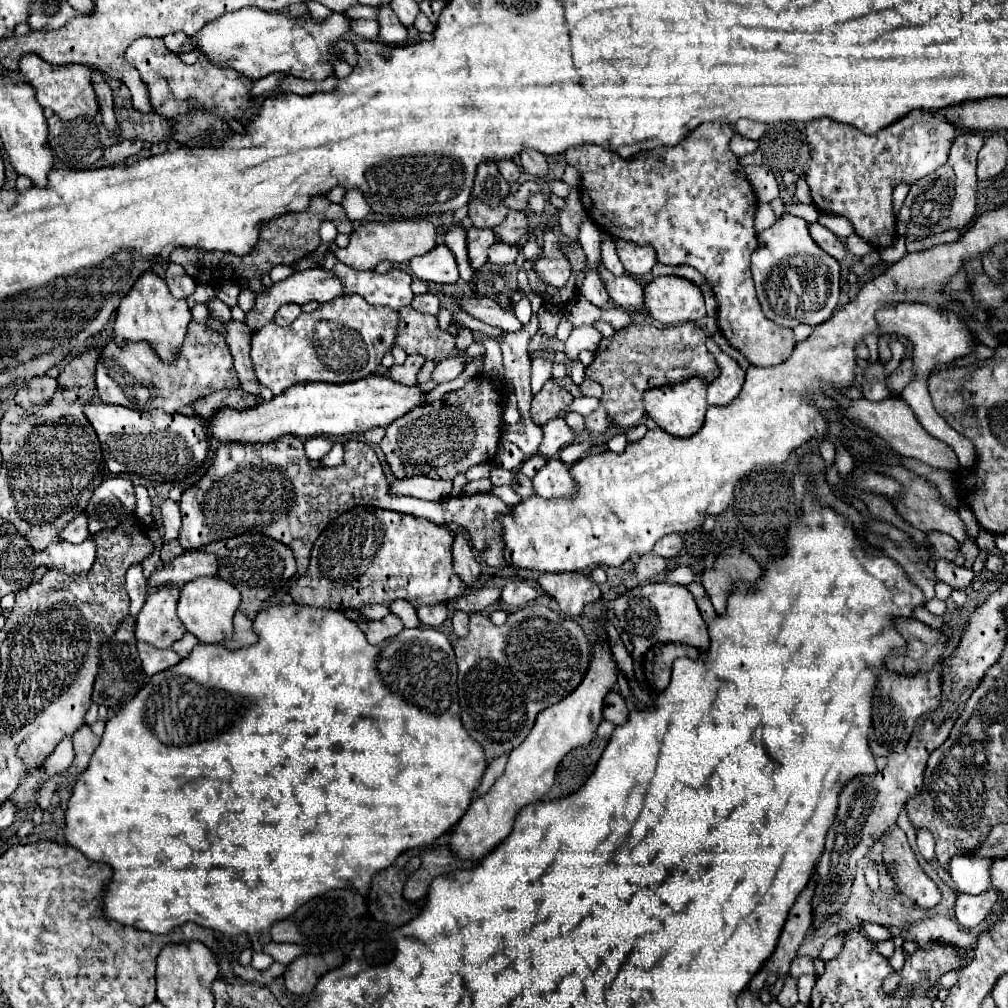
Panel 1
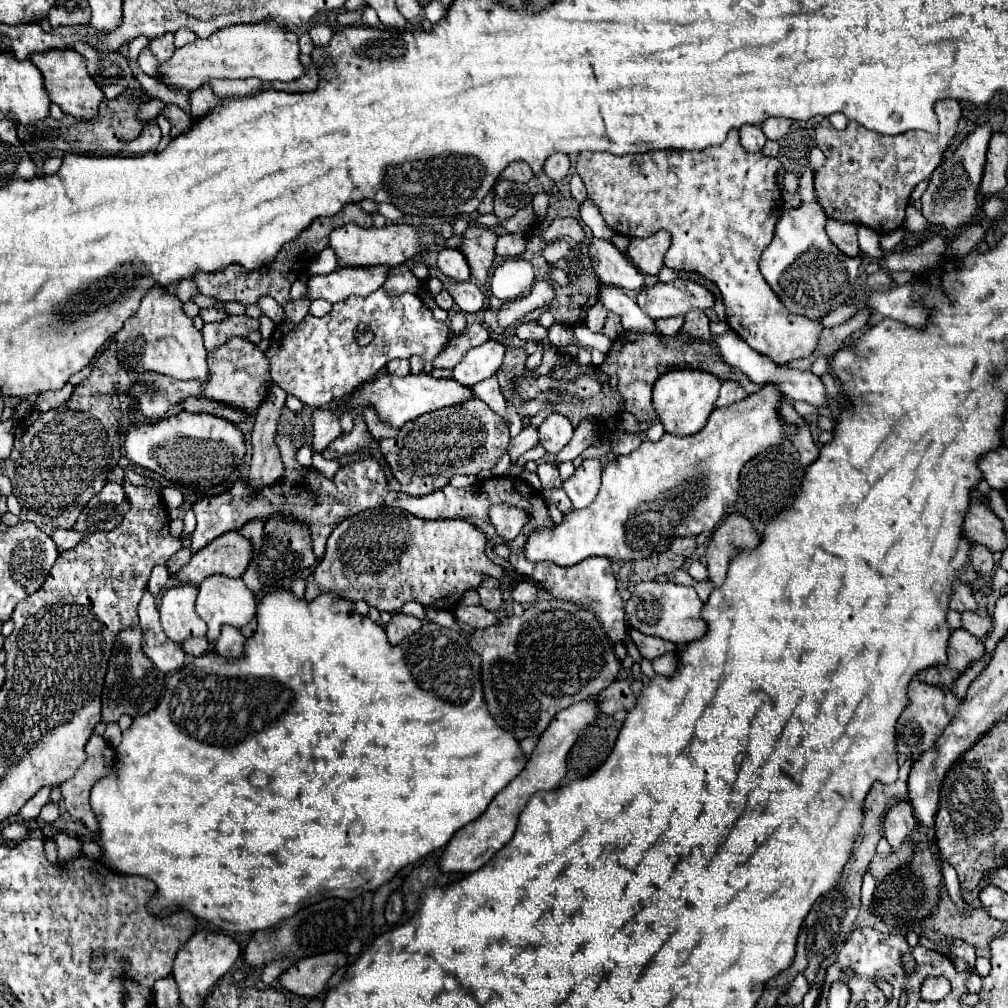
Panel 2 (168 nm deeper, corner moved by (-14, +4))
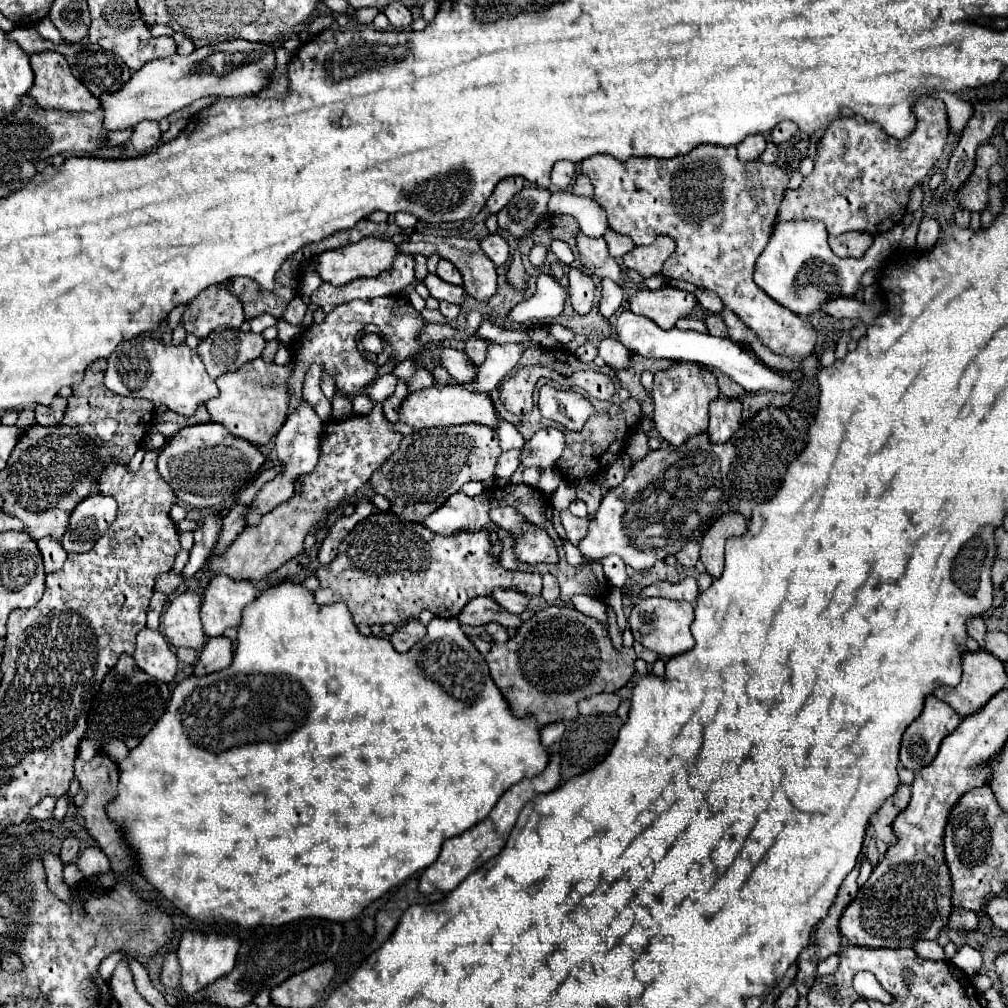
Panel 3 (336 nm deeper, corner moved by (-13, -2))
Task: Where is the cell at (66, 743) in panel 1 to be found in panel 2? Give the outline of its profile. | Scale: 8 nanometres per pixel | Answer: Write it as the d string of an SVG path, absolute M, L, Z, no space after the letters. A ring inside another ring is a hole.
M42 787L24 807L22 807L22 811L20 811L20 817L22 819L34 819L34 817L38 817L38 813L40 813L40 809L50 801L50 791L48 791L50 787Z

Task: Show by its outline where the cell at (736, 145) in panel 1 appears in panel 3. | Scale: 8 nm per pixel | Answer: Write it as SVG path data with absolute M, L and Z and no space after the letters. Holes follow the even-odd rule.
M749 135L737 145L737 153L741 161L753 161L759 159L759 155L765 151L765 137L763 135Z

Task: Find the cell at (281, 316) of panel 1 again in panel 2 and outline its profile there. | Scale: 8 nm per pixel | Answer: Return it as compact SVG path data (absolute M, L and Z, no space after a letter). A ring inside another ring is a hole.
M302 297L302 299L296 299L296 301L288 301L284 305L284 311L286 311L290 321L298 323L298 321L302 321L308 315L308 307L310 307L310 299Z

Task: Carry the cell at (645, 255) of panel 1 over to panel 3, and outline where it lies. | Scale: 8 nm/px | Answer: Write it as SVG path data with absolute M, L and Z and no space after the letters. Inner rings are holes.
M659 235L655 239L655 243L651 243L651 245L633 247L633 251L623 255L623 263L625 263L625 267L637 271L641 277L651 277L651 275L661 273L665 259L673 251L675 251L673 239L667 235Z

